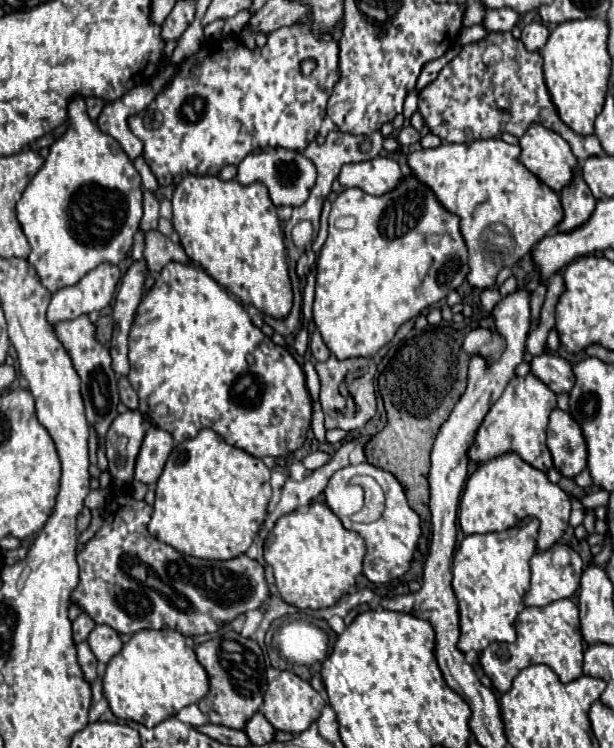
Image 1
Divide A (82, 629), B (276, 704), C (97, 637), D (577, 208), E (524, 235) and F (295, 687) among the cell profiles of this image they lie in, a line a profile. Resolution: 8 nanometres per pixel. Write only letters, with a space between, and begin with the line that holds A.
A
B F
C
D
E

